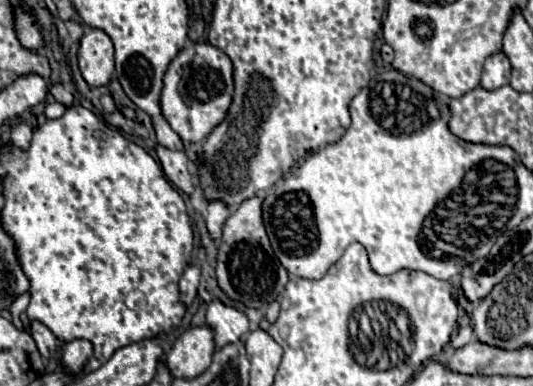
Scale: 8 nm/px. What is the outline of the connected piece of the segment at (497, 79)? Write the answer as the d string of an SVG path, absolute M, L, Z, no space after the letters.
M495 53L489 55L485 65L483 65L483 75L481 75L481 87L483 89L499 89L509 83L511 75L511 63L505 53Z

